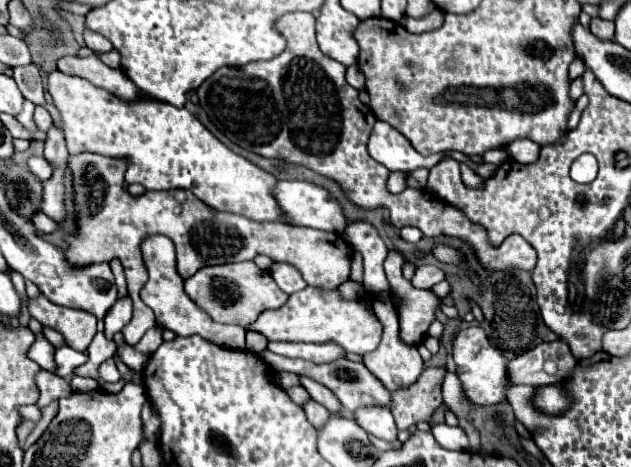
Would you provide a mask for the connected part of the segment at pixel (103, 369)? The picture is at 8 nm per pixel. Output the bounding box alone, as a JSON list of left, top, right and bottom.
[99,359,119,383]

